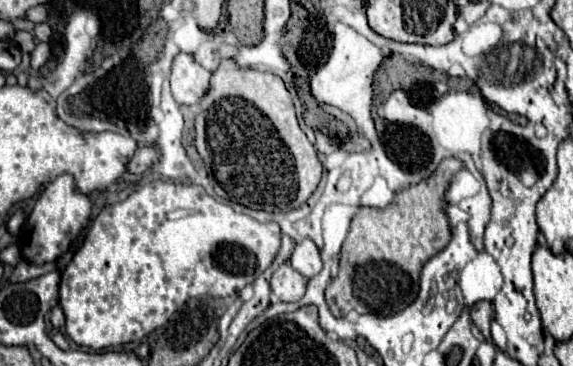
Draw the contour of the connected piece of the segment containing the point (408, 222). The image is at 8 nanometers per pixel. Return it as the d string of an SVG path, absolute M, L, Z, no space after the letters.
M454 157L444 159L438 169L426 177L426 181L396 191L390 205L382 209L358 209L342 245L338 275L326 287L326 303L336 317L346 315L348 311L386 317L416 299L422 265L450 241L450 225L444 213L444 193L452 175L462 167L462 161Z

